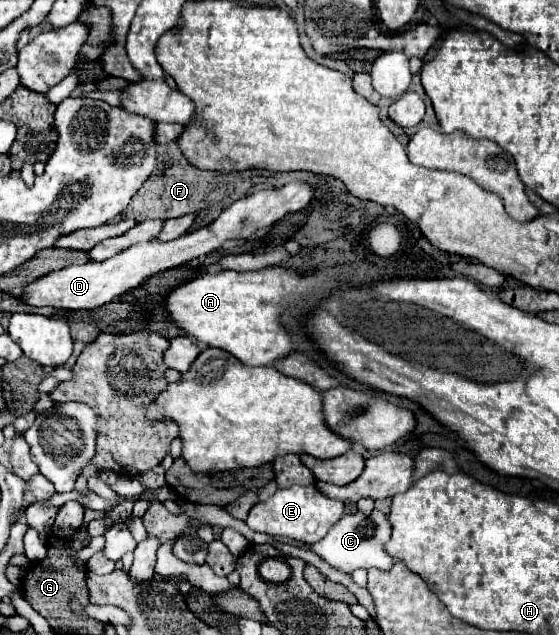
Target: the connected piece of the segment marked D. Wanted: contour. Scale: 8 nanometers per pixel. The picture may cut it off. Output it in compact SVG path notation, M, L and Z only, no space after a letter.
M290 182L284 188L278 190L260 190L252 196L246 196L232 206L228 206L212 224L184 234L176 240L170 242L160 242L160 240L150 240L150 242L140 242L134 244L132 248L122 250L114 258L108 258L104 262L88 262L82 266L66 266L64 270L56 270L52 274L46 274L44 278L32 282L32 286L24 288L24 302L30 306L50 306L56 310L92 310L100 308L102 304L112 302L114 298L122 296L124 292L136 288L140 282L146 278L180 266L192 258L206 256L214 250L218 250L226 240L246 240L250 238L256 230L272 226L280 218L284 218L288 212L298 212L308 206L312 200L312 188L306 186L304 182Z

